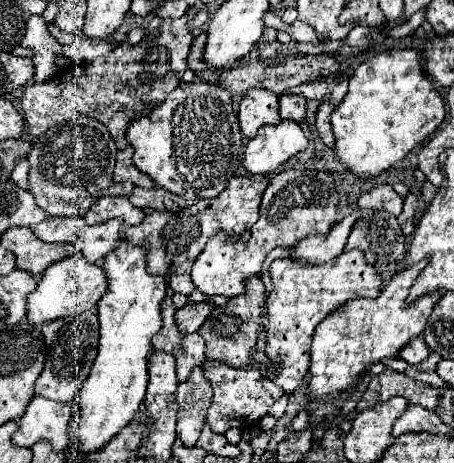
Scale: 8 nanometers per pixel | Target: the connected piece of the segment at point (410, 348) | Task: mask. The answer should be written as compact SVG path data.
M418 336L416 340L412 340L412 344L404 346L404 352L400 352L402 360L406 360L408 364L420 364L422 360L426 360L430 354L430 348L424 344L424 340Z

